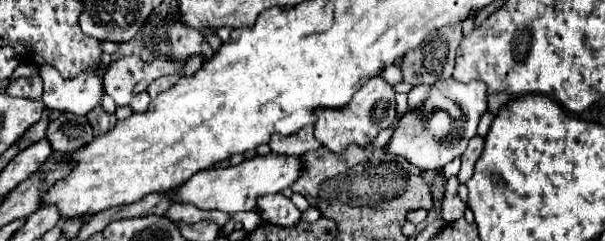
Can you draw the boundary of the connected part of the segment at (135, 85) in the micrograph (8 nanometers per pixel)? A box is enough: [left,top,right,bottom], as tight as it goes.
[105,55,185,107]

